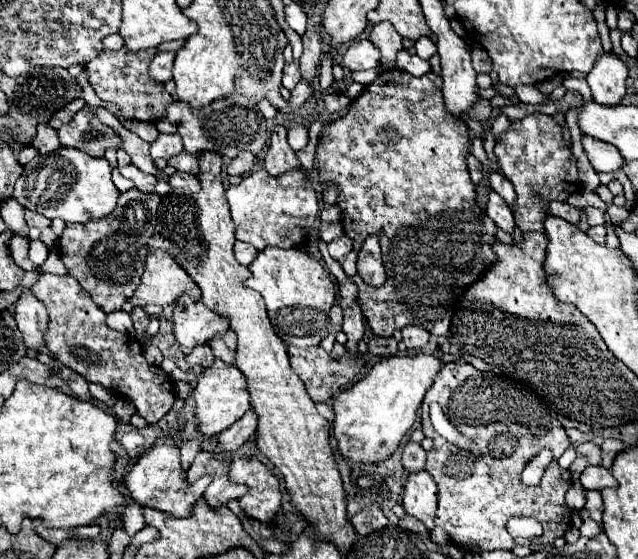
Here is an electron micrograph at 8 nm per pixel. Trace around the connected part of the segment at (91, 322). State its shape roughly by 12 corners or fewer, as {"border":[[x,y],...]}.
{"border":[[71,275],[39,279],[45,347],[147,421],[175,403],[173,379],[113,331]]}

